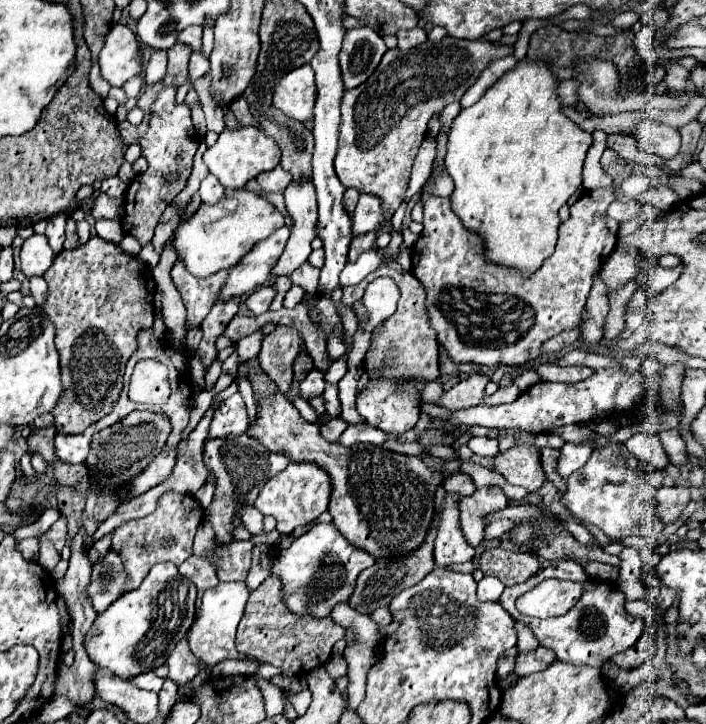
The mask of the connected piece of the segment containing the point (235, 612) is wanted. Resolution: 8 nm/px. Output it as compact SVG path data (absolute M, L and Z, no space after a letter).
M220 582L218 586L204 592L202 604L196 612L196 620L186 634L188 646L196 658L200 658L206 664L218 664L218 662L228 659L245 659L245 657L239 657L240 653L234 646L234 634L236 634L236 626L244 614L248 596L250 594L248 594L248 588L244 582Z

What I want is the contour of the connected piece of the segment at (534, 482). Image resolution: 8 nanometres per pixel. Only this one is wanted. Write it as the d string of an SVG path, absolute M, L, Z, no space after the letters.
M514 446L494 458L494 470L500 472L508 484L522 484L528 492L536 492L546 482L540 450L536 446Z

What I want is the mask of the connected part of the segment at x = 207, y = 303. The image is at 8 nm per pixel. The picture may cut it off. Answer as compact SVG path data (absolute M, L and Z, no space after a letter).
M182 262L174 264L172 280L178 292L182 294L182 302L188 310L188 328L200 326L200 322L206 318L206 314L214 306L214 298L222 288L222 282L226 280L226 276L228 276L228 270L220 270L210 278L194 278L192 274L188 274Z

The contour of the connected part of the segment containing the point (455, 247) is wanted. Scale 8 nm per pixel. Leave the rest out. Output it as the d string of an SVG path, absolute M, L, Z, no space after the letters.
M610 188L586 190L578 202L570 208L570 218L560 224L560 238L556 252L542 264L542 268L530 278L522 278L516 270L488 264L484 260L482 238L464 230L458 216L450 208L448 198L422 194L424 202L424 230L412 246L412 274L426 290L426 310L430 326L438 334L438 342L446 348L454 362L474 362L482 366L514 366L520 368L526 362L540 360L542 344L562 330L578 324L586 298L592 288L592 278L600 270L602 262L612 254L618 240L618 222L606 214L608 206L616 200Z

